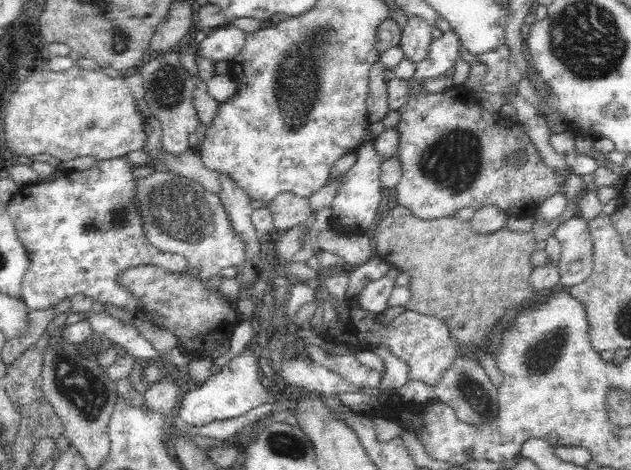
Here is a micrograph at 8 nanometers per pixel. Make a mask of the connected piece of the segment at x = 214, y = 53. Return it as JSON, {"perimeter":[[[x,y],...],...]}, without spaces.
{"perimeter":[[[235,26],[212,29],[212,32],[194,48],[197,56],[210,58],[214,63],[232,60],[243,48],[249,34]]]}

